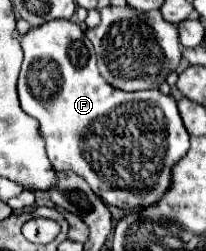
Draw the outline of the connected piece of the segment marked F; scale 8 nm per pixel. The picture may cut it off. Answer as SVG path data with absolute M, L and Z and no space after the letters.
M54 19L32 27L26 35L22 35L20 45L24 49L24 63L18 79L20 105L28 115L38 119L52 167L62 171L72 169L84 177L92 191L108 205L120 209L140 209L158 203L172 185L170 177L174 165L190 147L190 135L182 125L174 97L162 95L158 89L126 93L106 85L96 67L94 47L74 21Z

